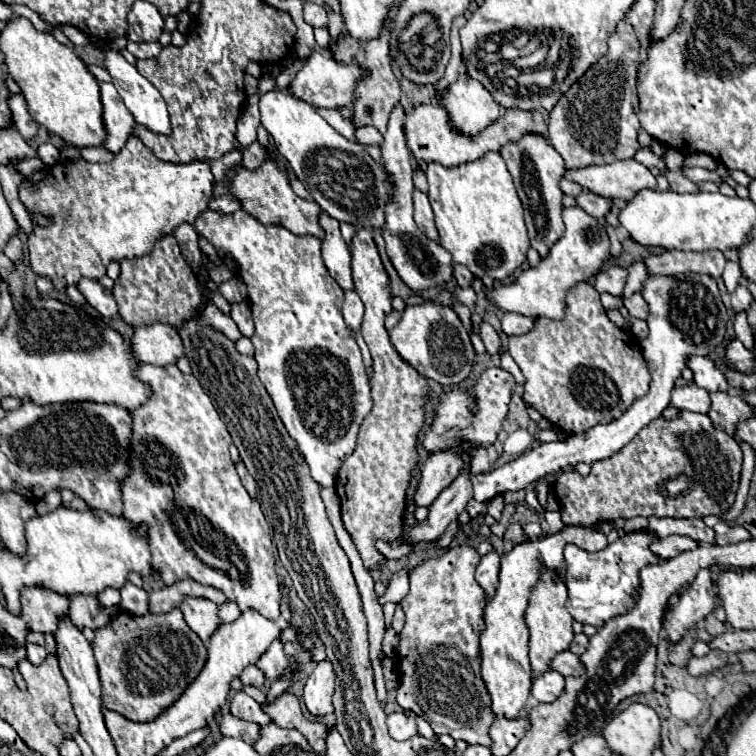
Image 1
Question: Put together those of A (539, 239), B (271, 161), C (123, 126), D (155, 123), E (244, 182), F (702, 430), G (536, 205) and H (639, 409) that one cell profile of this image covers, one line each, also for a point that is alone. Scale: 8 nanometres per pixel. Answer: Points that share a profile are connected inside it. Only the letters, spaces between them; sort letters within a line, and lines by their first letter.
A G
B E
C
D
F
H

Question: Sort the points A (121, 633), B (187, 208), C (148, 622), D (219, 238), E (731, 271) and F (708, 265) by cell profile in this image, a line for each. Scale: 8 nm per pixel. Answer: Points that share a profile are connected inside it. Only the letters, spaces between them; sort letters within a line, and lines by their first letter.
A C
B
D
E
F

